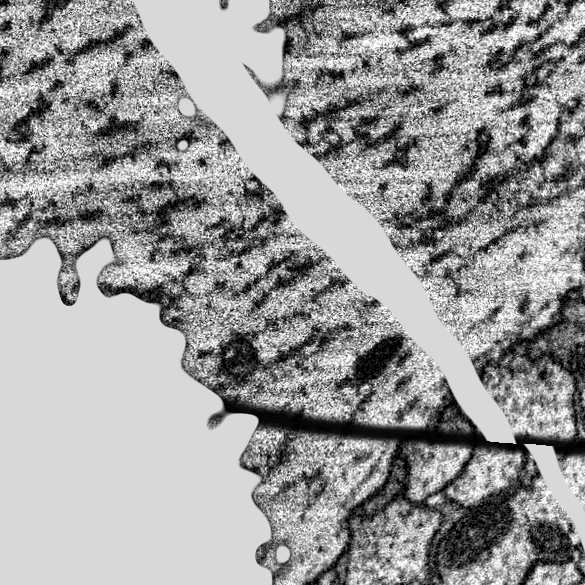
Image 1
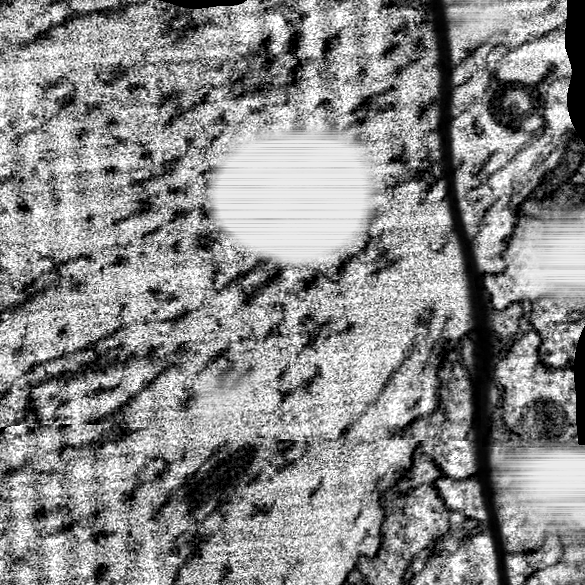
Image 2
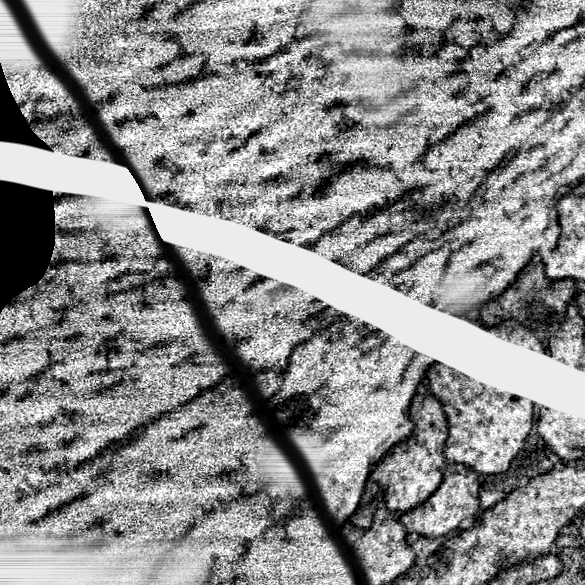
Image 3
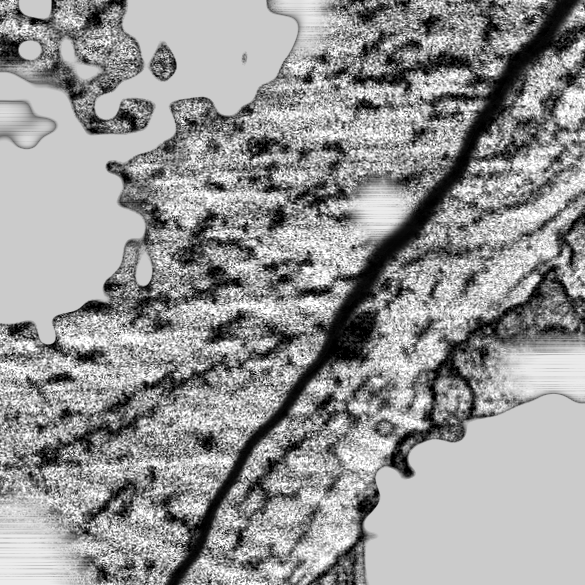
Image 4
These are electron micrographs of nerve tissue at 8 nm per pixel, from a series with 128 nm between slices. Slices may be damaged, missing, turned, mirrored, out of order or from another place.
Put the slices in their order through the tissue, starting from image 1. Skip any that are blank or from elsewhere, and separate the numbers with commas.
1, 4, 3, 2

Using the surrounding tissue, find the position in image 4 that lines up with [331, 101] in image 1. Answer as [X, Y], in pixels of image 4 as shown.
[329, 106]

